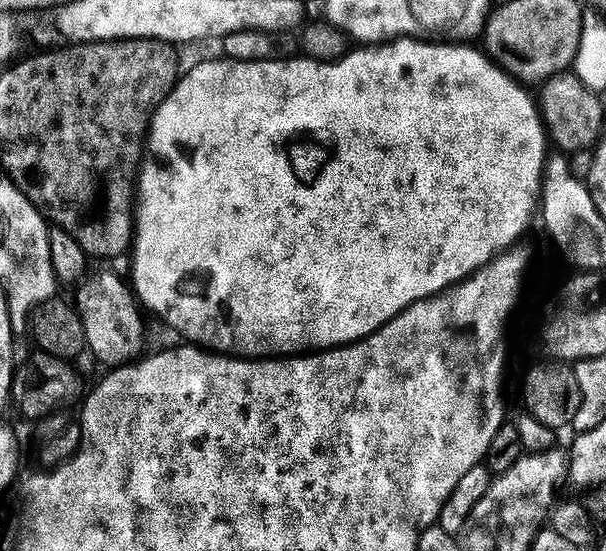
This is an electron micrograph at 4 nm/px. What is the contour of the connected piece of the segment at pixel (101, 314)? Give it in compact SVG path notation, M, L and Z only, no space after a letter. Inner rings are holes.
M102 269L99 273L90 271L77 282L74 291L72 301L82 317L86 344L92 353L94 351L100 360L107 361L107 366L110 367L124 365L143 356L147 348L146 325L142 322L143 310L136 300L133 288L127 282L125 285L110 269Z

